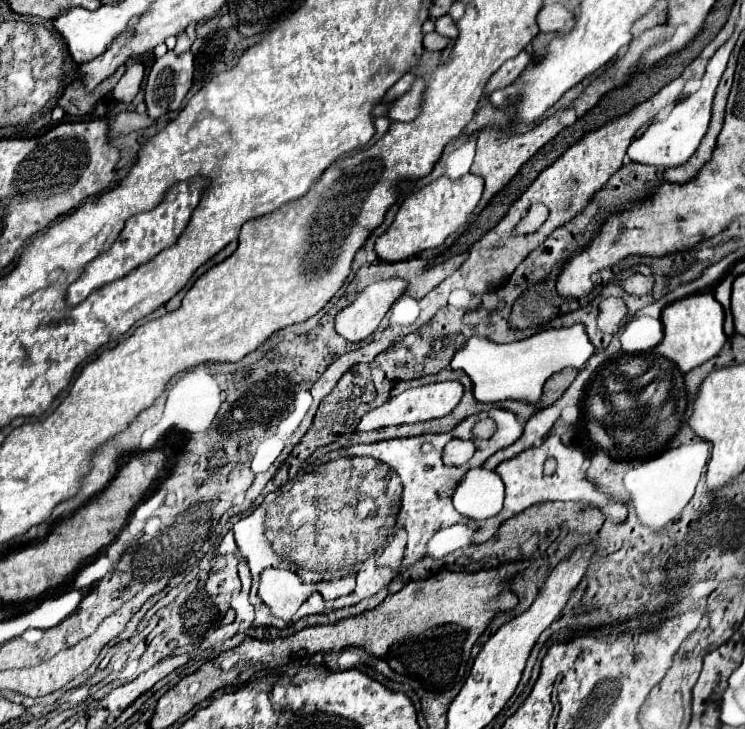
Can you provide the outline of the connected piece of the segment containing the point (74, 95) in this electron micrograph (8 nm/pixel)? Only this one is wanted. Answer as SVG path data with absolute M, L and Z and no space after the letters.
M125 65L119 67L113 75L109 75L103 83L99 83L93 91L87 91L85 89L85 83L83 81L73 81L65 91L63 91L63 97L59 99L59 105L65 109L65 113L69 115L85 115L89 113L95 103L105 97L113 87L115 83L121 79L121 75L125 73Z

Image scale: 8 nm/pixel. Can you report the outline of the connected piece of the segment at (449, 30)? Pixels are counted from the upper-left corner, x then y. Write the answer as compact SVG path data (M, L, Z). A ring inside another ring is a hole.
M443 15L439 19L435 19L435 31L439 35L445 35L449 39L455 39L457 37L457 27L455 27L455 21L449 17L449 15Z

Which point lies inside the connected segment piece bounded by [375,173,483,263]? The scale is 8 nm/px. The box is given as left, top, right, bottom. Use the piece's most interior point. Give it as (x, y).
(425, 219)

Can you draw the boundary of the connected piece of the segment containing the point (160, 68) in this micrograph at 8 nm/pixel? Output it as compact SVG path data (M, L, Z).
M167 51L157 59L147 75L145 105L147 115L157 119L169 111L177 111L193 83L193 55L191 51L175 55Z

